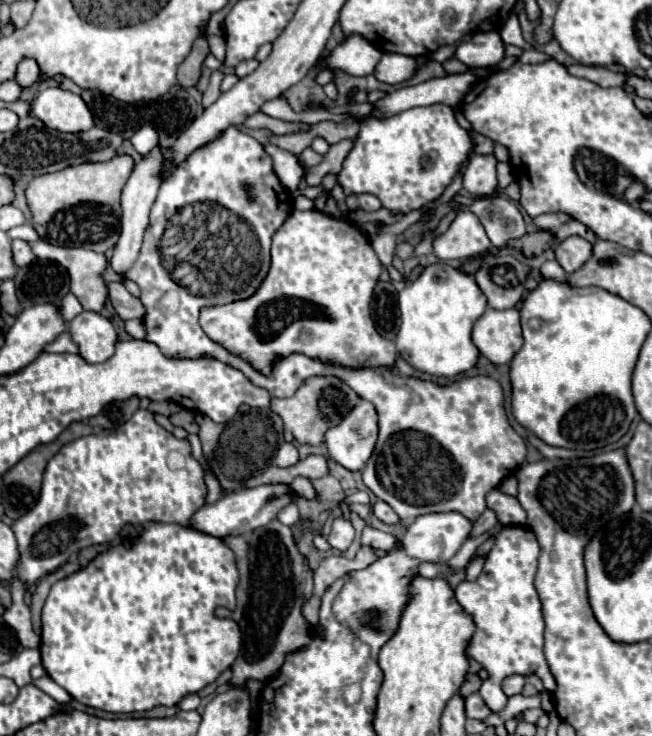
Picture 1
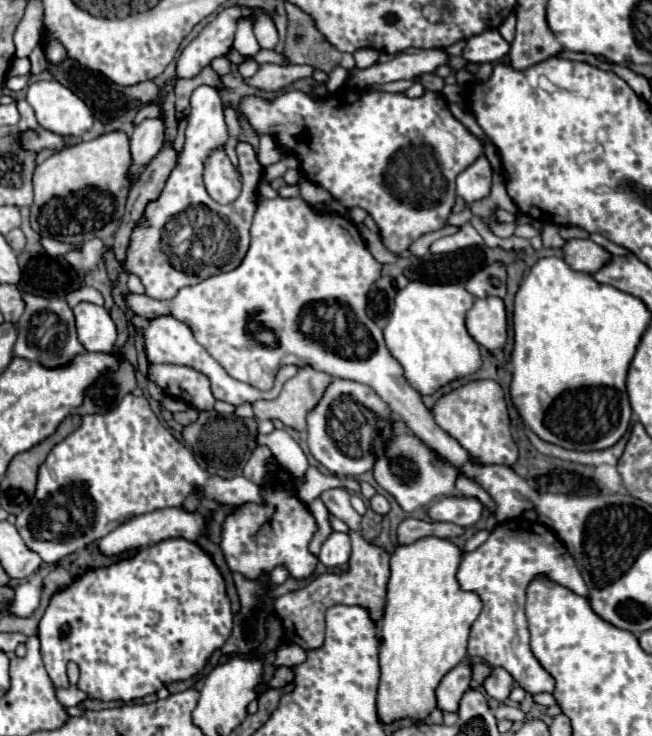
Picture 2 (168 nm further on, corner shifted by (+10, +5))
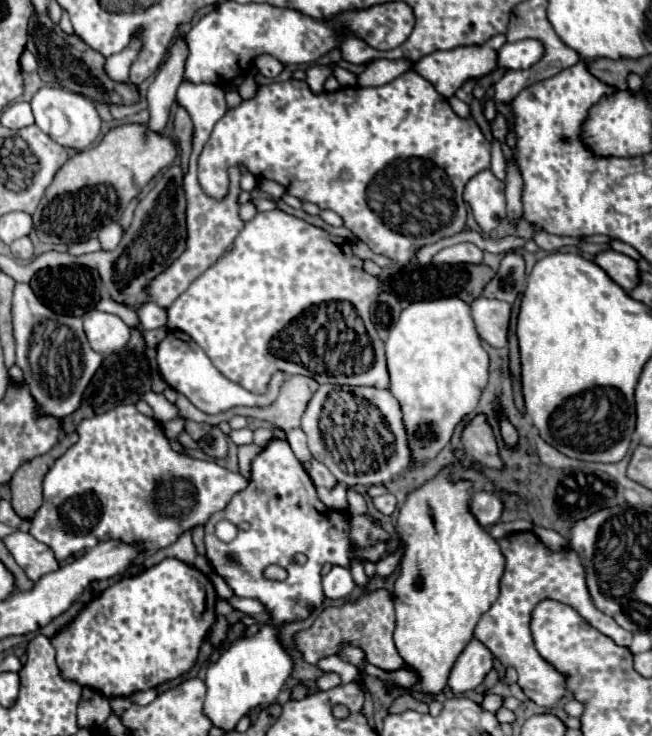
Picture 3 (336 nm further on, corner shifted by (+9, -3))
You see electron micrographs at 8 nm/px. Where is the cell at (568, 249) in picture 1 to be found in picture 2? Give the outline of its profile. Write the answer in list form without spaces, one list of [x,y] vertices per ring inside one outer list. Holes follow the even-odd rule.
[[[570,239],[564,245],[564,259],[570,267],[594,275],[612,259],[612,253],[596,245],[592,239]]]

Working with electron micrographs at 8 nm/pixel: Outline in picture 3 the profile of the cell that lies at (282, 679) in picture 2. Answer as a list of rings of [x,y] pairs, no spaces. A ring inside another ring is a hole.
[[[323,673],[319,679],[317,679],[317,689],[321,691],[327,691],[327,689],[333,689],[341,683],[339,675],[337,673]]]

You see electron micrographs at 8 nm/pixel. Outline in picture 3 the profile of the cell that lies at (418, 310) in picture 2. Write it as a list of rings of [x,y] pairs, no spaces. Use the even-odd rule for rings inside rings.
[[[459,297],[435,299],[435,301],[415,301],[401,311],[399,321],[385,341],[387,369],[391,377],[391,393],[401,403],[409,447],[413,451],[413,467],[433,459],[451,439],[455,425],[477,407],[481,391],[487,385],[489,357],[481,345],[475,331],[475,321],[471,317],[471,307]]]

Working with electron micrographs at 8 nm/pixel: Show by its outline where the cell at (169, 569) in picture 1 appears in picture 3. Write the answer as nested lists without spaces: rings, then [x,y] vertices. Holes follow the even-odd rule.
[[[167,557],[161,563],[143,569],[139,575],[123,577],[87,603],[69,625],[49,637],[57,651],[59,673],[63,679],[99,691],[107,699],[131,697],[137,691],[147,691],[179,679],[197,663],[199,649],[215,623],[215,601],[217,593],[207,575],[175,557]]]

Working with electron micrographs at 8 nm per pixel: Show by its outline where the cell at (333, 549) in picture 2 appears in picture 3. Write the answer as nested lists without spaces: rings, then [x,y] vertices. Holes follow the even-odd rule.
[[[333,565],[331,571],[323,577],[323,591],[329,599],[345,599],[353,591],[355,583],[347,567]]]

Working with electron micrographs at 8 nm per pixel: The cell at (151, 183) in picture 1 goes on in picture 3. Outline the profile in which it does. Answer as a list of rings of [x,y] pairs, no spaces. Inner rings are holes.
[[[177,39],[169,49],[167,61],[161,65],[159,73],[155,75],[155,81],[149,85],[149,93],[147,93],[149,131],[163,133],[169,121],[171,107],[175,103],[175,93],[179,89],[179,83],[183,81],[185,57],[187,57],[187,45],[183,39]]]

